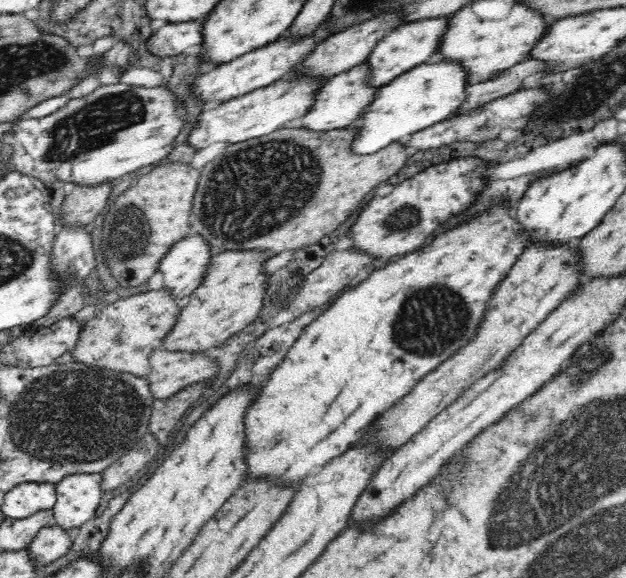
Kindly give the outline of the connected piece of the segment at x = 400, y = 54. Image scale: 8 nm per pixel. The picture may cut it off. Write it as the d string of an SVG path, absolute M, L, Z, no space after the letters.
M449 17L426 19L426 21L410 23L410 25L401 25L392 30L388 36L376 43L370 56L364 61L368 64L368 70L370 70L370 75L368 75L366 82L370 86L379 88L413 67L424 64L424 61L437 53L441 38L445 35L444 31L446 31L448 21Z

